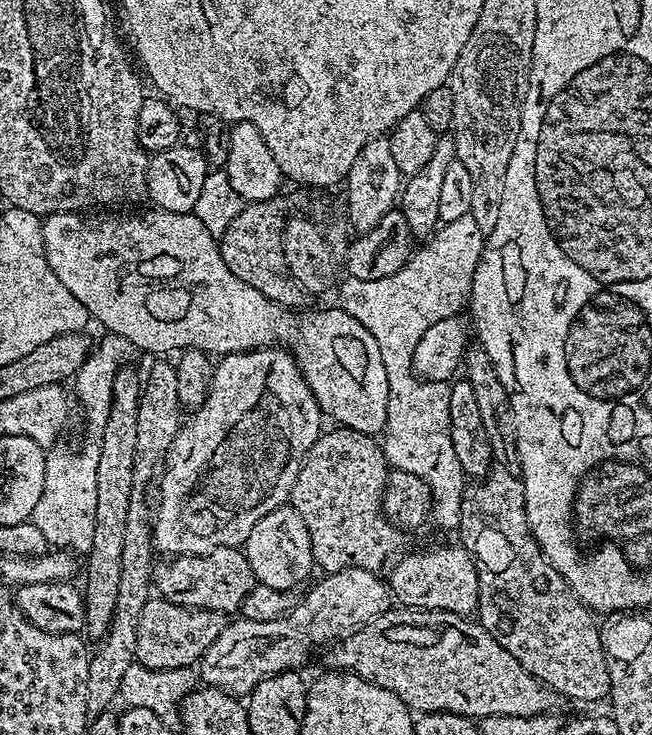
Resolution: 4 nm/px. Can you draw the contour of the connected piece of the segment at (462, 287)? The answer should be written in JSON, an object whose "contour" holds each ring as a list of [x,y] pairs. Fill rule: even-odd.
{"contour":[[[463,216],[457,218],[455,222],[446,222],[440,224],[436,231],[432,233],[428,244],[425,248],[417,247],[413,251],[412,259],[408,261],[406,266],[402,266],[402,270],[398,270],[398,274],[390,274],[390,278],[374,278],[373,280],[363,280],[362,278],[354,278],[348,276],[341,279],[338,284],[338,293],[340,292],[339,307],[343,308],[346,314],[350,314],[354,318],[358,318],[358,322],[362,322],[362,326],[366,326],[366,330],[370,330],[370,334],[374,334],[374,342],[378,342],[378,350],[382,350],[382,363],[386,365],[386,382],[388,383],[388,409],[386,410],[386,426],[382,433],[382,447],[384,449],[384,457],[389,462],[389,465],[397,472],[405,472],[406,474],[418,474],[420,478],[426,481],[432,491],[432,520],[435,523],[440,523],[444,528],[459,529],[460,526],[460,511],[462,510],[462,498],[466,487],[466,477],[462,466],[458,462],[458,454],[454,454],[454,442],[450,434],[450,392],[451,387],[442,380],[430,380],[421,382],[418,379],[418,373],[412,366],[414,352],[418,346],[418,342],[426,330],[430,330],[430,326],[434,326],[434,322],[442,322],[443,320],[451,320],[459,317],[460,311],[465,311],[466,305],[469,303],[472,294],[472,279],[474,278],[474,270],[478,266],[478,262],[482,258],[482,250],[484,249],[484,241],[486,233],[478,230],[478,222],[474,222],[472,216]]]}

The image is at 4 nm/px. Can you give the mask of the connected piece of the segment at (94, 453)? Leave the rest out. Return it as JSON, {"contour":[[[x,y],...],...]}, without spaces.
{"contour":[[[92,442],[81,452],[56,446],[45,455],[46,482],[42,486],[42,498],[34,506],[30,523],[38,526],[49,546],[60,550],[87,553],[94,538],[94,510],[98,510],[98,454],[99,443]]]}

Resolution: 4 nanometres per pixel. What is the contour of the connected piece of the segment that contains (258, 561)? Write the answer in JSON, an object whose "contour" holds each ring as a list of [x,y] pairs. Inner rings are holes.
{"contour":[[[290,506],[270,510],[270,514],[250,530],[250,538],[246,538],[242,551],[257,581],[279,592],[291,593],[292,588],[306,583],[308,575],[314,572],[310,530],[306,530],[306,522],[302,522],[300,515]]]}

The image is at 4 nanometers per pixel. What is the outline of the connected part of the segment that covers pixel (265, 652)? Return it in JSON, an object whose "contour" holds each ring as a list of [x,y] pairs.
{"contour":[[[347,568],[337,572],[329,572],[321,575],[321,580],[300,601],[298,600],[291,610],[277,620],[270,622],[254,622],[236,618],[233,622],[225,623],[222,634],[214,641],[214,646],[206,650],[206,654],[198,661],[198,676],[209,688],[221,688],[223,692],[229,692],[237,698],[247,697],[248,693],[258,686],[266,678],[270,678],[279,672],[291,672],[303,669],[303,664],[311,658],[312,652],[327,649],[335,645],[337,640],[344,639],[359,628],[364,628],[370,622],[374,622],[382,614],[386,614],[393,607],[394,597],[391,587],[379,579],[377,573],[361,568]]]}

